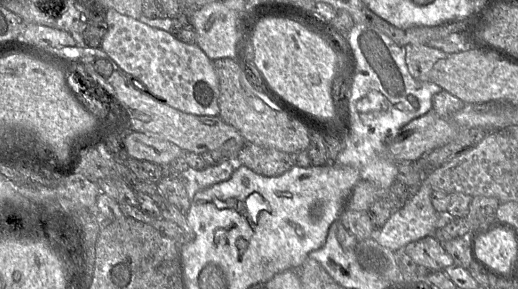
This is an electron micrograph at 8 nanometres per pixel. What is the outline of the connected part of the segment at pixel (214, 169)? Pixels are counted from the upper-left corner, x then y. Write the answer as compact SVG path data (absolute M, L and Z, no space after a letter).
M224 160L219 165L208 166L202 170L189 167L180 174L180 180L186 188L189 199L192 200L198 191L230 179L235 168L234 160Z

